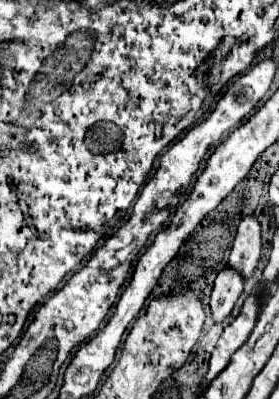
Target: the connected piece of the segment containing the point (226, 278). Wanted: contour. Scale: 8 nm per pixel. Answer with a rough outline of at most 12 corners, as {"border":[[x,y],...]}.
{"border":[[226,265],[214,281],[212,317],[224,321],[244,287],[244,277]]}

